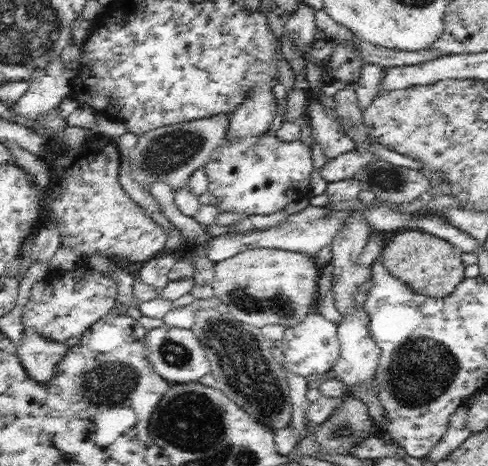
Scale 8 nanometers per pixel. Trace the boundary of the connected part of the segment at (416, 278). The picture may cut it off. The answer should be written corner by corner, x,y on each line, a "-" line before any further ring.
418,228
397,235
392,233
385,241
380,260
394,278
408,285
416,294
425,297
441,299
449,297
466,279
464,275
466,267
460,259
460,251
447,240
420,231

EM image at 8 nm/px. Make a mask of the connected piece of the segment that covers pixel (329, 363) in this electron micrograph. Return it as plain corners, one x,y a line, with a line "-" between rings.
317,311
310,313
299,325
287,328
282,340
284,356
281,365
284,372
292,372
306,379
312,374
326,374
337,363
340,354
337,324

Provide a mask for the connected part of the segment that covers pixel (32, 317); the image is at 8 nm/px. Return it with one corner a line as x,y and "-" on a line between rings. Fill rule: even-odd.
76,269
68,271
65,275
58,276
58,272
51,271
44,280
41,280
31,288
31,295
26,306
23,306
21,316
23,325
33,328
38,334
44,335
50,340
58,340
64,342
70,337
80,337
87,328
90,328
96,321
102,318
116,304
117,288
116,283
112,279
107,279
98,271
90,271

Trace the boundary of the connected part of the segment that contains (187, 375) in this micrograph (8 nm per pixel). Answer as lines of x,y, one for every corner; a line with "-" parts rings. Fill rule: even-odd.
161,325
147,334
147,345
152,364
162,378
172,384
180,382
198,383
202,376
211,372
211,364
204,352
200,339
190,329

